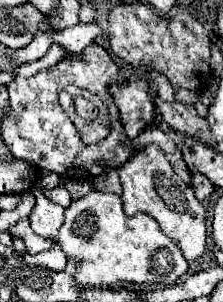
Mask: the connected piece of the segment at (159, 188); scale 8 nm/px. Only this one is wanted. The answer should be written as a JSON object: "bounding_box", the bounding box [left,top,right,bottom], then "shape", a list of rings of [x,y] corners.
{"bounding_box":[117,144,205,262],"shape":[[[151,144],[147,150],[133,154],[131,160],[117,168],[121,186],[123,186],[123,210],[127,216],[135,216],[137,212],[147,212],[157,220],[159,228],[181,248],[181,254],[187,262],[197,260],[205,252],[205,208],[195,198],[191,186],[175,176],[163,152]]]}

